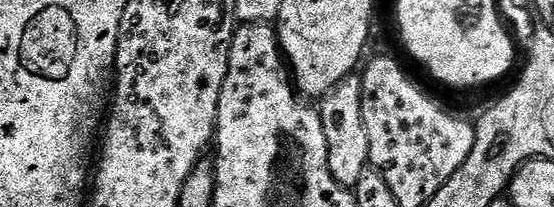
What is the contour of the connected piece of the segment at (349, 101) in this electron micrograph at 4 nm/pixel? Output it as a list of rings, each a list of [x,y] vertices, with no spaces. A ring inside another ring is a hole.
[[[354,73],[348,75],[339,85],[332,87],[328,95],[320,100],[319,110],[323,121],[323,134],[327,136],[327,163],[331,175],[339,185],[352,188],[363,177],[363,173],[370,170],[369,142],[367,141],[367,125],[363,125],[363,89],[361,88],[361,75]]]

